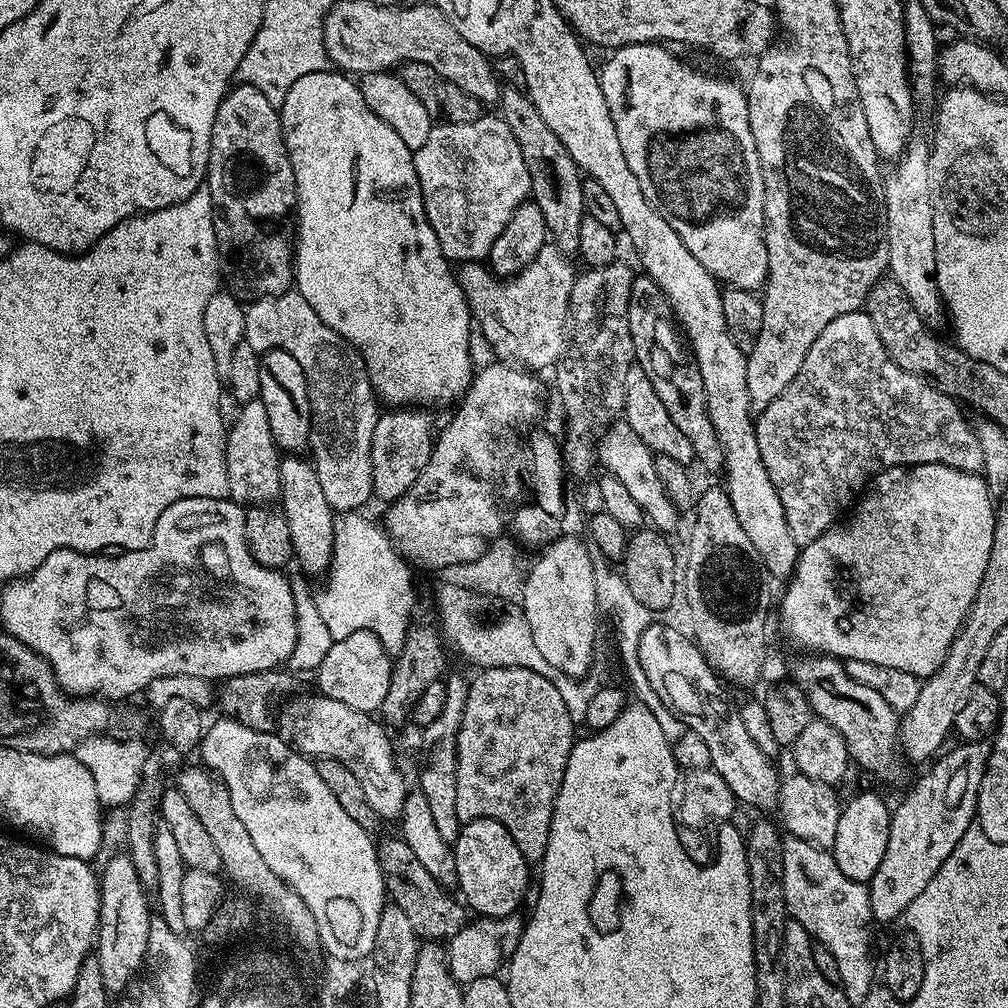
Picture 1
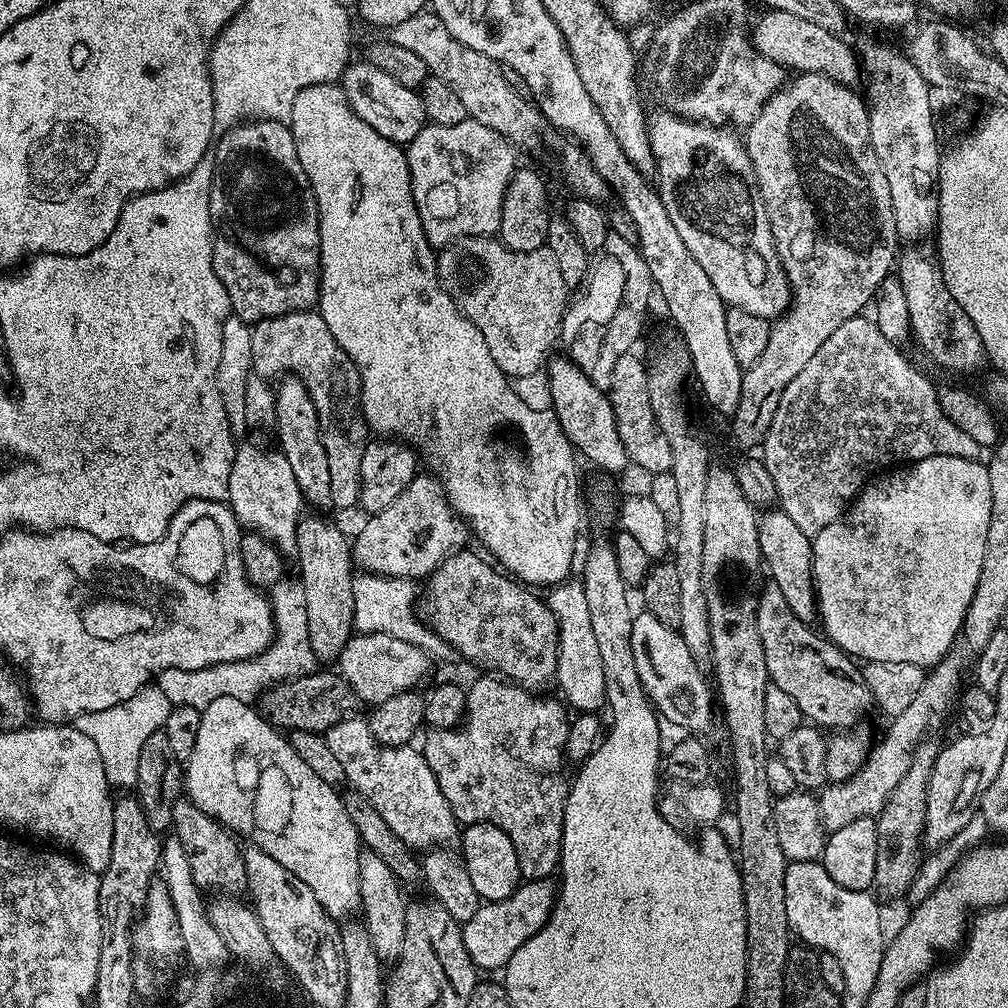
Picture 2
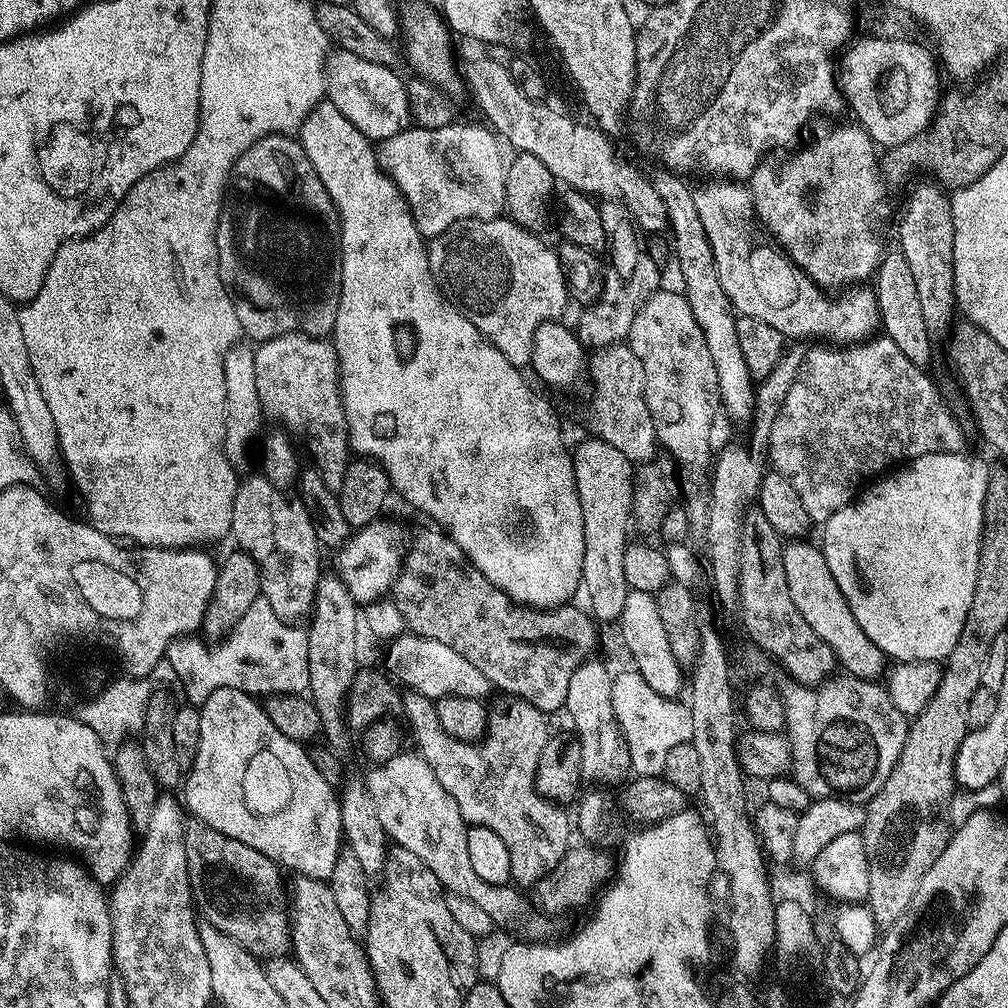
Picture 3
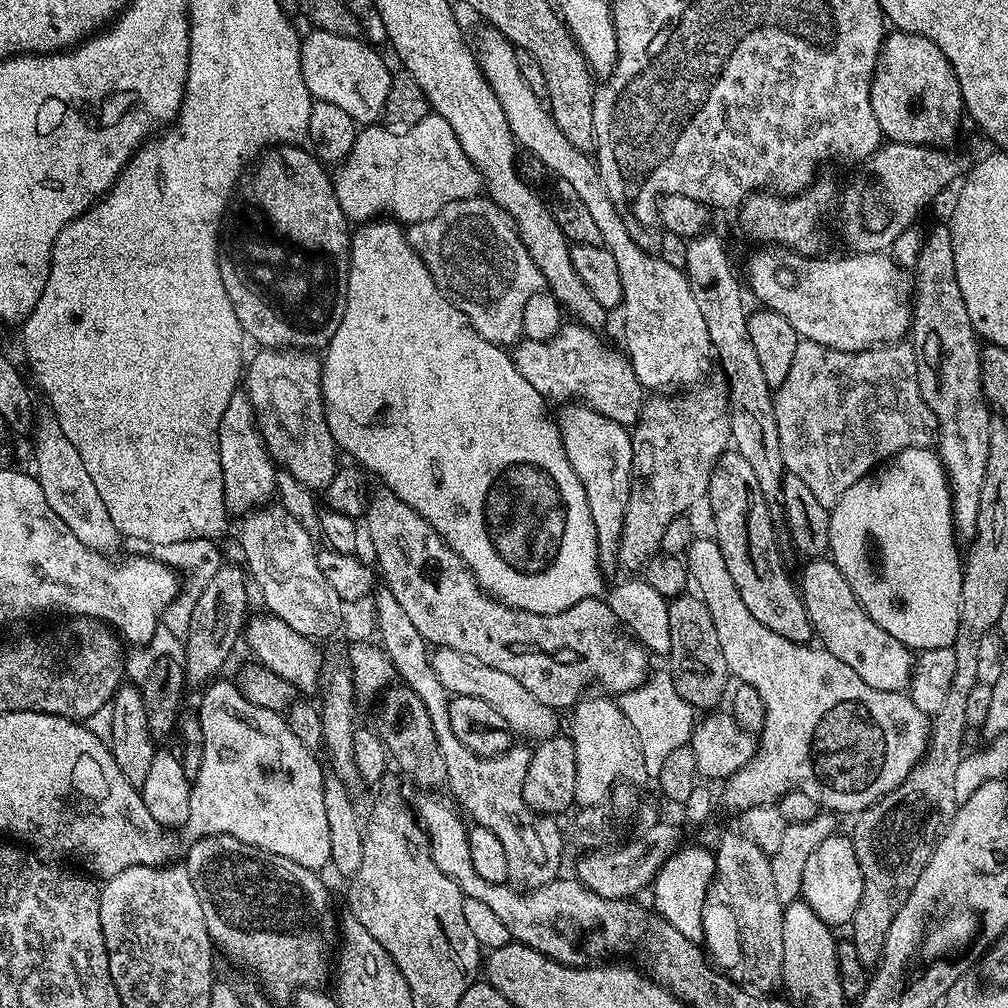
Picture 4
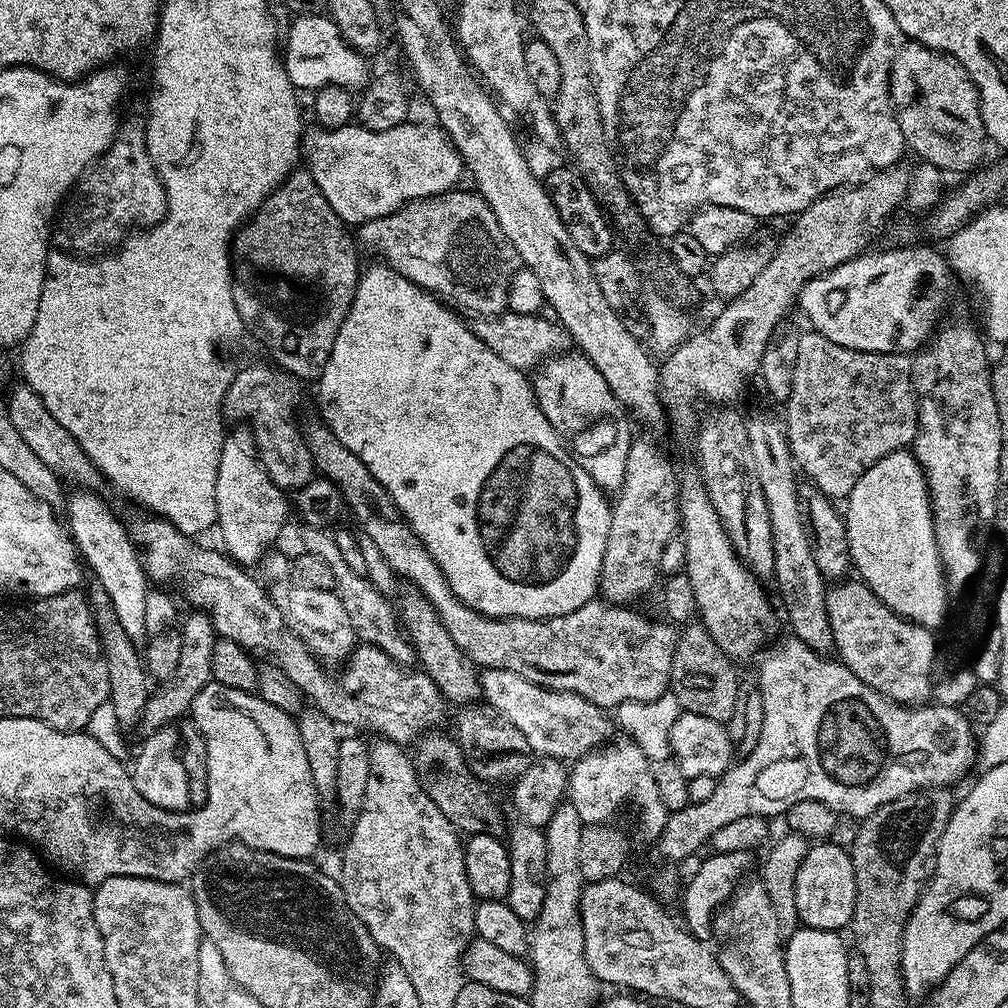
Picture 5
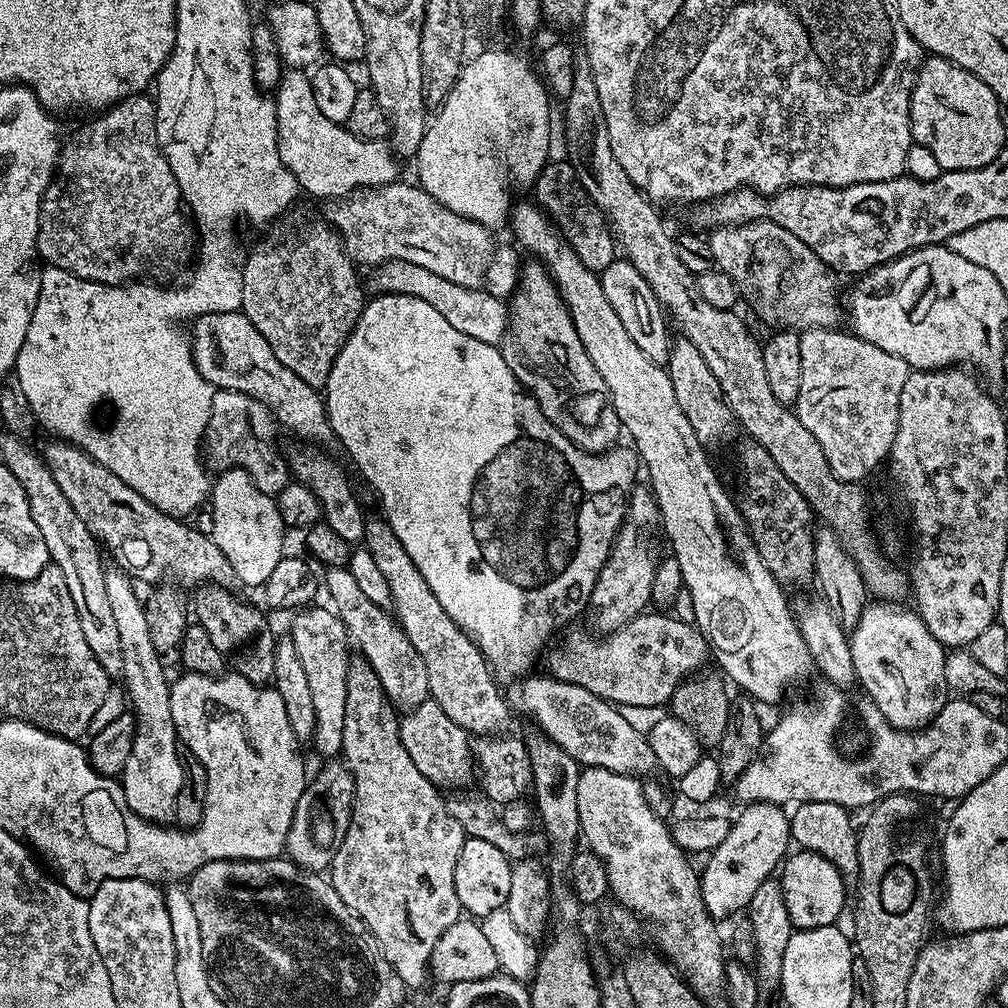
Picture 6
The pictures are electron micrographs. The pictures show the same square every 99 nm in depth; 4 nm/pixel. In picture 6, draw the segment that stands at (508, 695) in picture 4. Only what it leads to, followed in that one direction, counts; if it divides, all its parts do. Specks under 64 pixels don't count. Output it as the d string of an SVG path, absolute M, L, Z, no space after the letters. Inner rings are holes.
M530 674L511 685L511 703L532 716L533 722L540 727L537 729L553 744L562 746L570 758L577 760L584 768L605 768L637 778L657 771L652 743L645 733L634 730L634 726L622 718L617 705L598 698L598 694L590 694L590 690L582 690L582 686L555 680L550 674L536 675Z

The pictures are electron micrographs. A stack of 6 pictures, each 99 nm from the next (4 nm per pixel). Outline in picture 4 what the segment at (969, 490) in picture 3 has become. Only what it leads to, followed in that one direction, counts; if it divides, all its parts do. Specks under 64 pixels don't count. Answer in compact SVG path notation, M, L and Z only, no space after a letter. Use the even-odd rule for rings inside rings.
M931 447L902 450L891 460L881 464L879 468L869 472L858 482L854 482L854 486L850 486L850 490L846 490L846 494L842 494L842 498L838 498L838 502L830 509L828 552L831 560L838 566L838 570L842 570L842 578L846 578L846 582L850 582L850 590L854 590L854 594L866 610L866 614L870 614L870 618L874 618L874 622L878 622L878 626L882 626L882 630L886 630L908 648L920 652L935 648L951 648L952 643L956 640L958 610L962 598L962 578L964 577L962 552L961 549L960 552L956 549L956 544L958 545L958 537L952 526L952 490L948 487L948 475L944 472L944 464Z

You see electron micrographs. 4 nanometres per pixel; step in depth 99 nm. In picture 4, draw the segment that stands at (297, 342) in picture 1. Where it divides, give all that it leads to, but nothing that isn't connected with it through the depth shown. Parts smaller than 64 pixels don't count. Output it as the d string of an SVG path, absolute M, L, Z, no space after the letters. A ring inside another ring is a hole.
M264 348L256 357L246 364L246 375L242 384L248 393L250 402L256 411L256 421L260 424L260 432L264 436L264 445L277 465L283 471L294 474L302 486L313 490L327 490L338 467L338 449L330 434L330 426L324 413L322 398L322 382L320 381L320 366L322 360L312 350L281 350Z

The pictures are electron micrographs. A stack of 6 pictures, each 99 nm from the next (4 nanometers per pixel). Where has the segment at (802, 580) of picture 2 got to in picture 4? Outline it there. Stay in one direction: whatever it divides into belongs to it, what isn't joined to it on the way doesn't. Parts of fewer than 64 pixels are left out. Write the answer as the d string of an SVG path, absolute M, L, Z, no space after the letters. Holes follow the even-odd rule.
M812 558L807 561L802 576L798 578L800 596L804 599L806 614L812 623L813 633L820 636L819 643L838 662L846 662L862 682L877 690L904 692L912 683L913 649L891 636L858 602L850 582L842 578L831 558Z

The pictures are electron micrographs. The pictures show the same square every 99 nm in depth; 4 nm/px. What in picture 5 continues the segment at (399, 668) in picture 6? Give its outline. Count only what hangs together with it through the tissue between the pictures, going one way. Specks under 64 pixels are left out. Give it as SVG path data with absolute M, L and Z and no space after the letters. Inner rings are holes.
M305 527L300 536L304 543L303 551L314 558L322 558L327 568L335 578L335 592L350 616L350 624L354 627L357 641L364 644L378 646L386 655L397 664L413 665L417 659L411 641L400 631L400 623L395 607L391 601L374 587L367 577L354 573L338 550L338 542L331 531L322 528Z

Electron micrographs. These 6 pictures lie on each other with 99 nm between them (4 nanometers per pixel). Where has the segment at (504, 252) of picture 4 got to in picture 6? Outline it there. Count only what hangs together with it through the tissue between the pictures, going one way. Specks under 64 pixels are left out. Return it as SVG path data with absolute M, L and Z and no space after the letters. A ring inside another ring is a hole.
M400 183L362 188L333 203L330 223L344 239L344 250L352 263L375 266L388 260L414 262L467 288L481 287L492 261L493 229L448 209L415 183Z

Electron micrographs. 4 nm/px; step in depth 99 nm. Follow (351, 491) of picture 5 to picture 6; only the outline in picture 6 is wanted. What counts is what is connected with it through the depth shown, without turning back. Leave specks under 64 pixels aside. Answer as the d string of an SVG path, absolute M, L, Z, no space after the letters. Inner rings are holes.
M243 311L206 312L197 316L190 328L190 343L198 370L213 388L245 392L261 400L273 413L285 412L289 426L304 440L324 444L333 439L325 397L278 360L270 342ZM645 610L603 638L587 627L576 627L569 627L547 649L547 671L555 680L582 686L582 690L590 690L590 694L598 694L598 698L617 706L667 705L676 687L687 676L701 671L710 660L704 633L695 624L687 624L660 610Z

